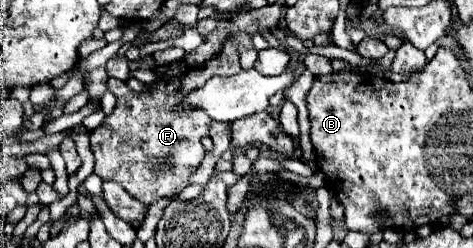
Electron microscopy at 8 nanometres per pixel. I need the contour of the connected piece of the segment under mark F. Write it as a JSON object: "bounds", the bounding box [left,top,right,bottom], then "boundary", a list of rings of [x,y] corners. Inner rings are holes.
{"bounds":[91,20,251,204],"boundary":[[[227,20],[219,22],[217,30],[205,38],[205,44],[189,52],[185,60],[175,64],[167,74],[153,82],[153,92],[149,94],[137,94],[125,82],[115,78],[109,78],[107,82],[107,88],[117,98],[117,106],[103,120],[103,124],[91,132],[95,174],[101,176],[103,181],[111,178],[123,183],[123,188],[143,204],[153,204],[167,194],[183,190],[189,176],[205,158],[201,138],[209,134],[211,118],[207,118],[203,110],[195,110],[195,114],[183,114],[183,118],[179,118],[177,114],[171,114],[175,102],[179,102],[187,90],[201,86],[209,76],[241,72],[237,46],[245,44],[251,48],[251,38],[245,32],[229,32]]]}

